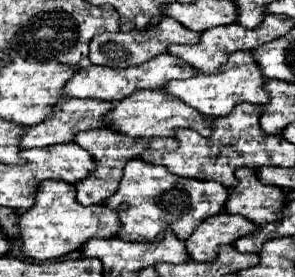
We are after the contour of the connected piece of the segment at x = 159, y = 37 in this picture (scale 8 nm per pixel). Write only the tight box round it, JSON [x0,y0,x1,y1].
[88,16,200,68]

